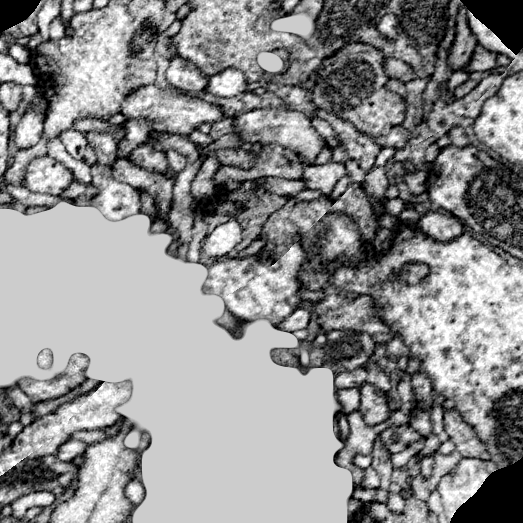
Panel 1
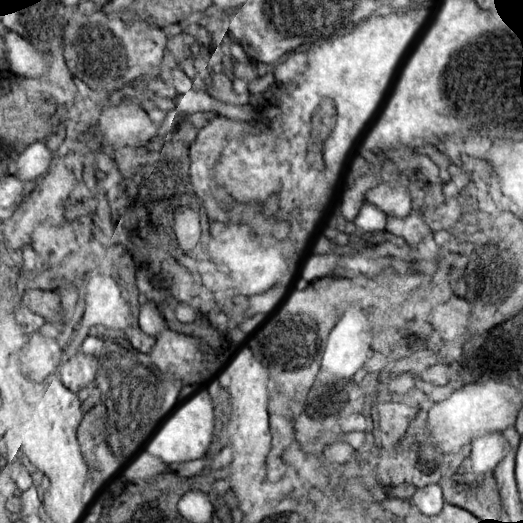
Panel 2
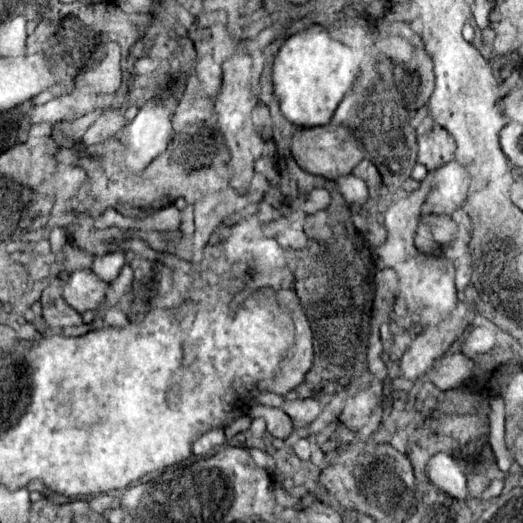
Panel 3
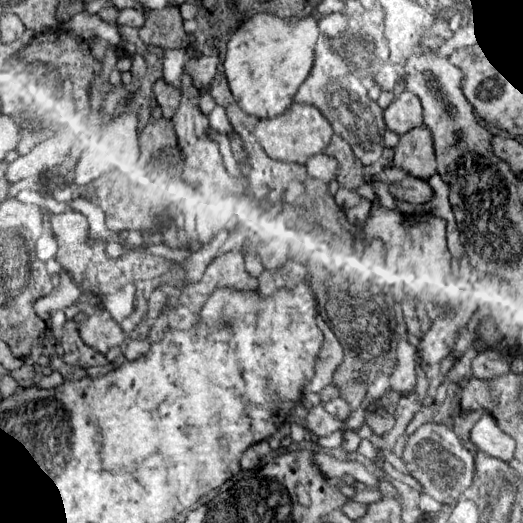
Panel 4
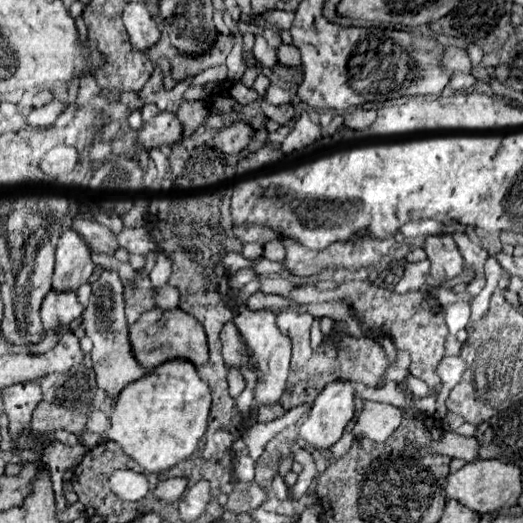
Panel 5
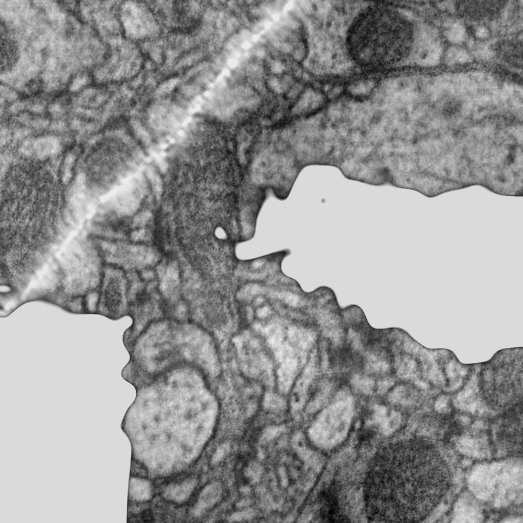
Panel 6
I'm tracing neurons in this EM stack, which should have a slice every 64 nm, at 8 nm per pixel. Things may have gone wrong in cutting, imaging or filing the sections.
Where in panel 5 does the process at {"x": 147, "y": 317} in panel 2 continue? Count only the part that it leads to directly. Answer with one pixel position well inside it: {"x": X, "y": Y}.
{"x": 166, "y": 297}

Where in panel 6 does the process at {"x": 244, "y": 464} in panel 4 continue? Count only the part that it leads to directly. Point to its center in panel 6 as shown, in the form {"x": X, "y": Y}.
{"x": 362, "y": 88}

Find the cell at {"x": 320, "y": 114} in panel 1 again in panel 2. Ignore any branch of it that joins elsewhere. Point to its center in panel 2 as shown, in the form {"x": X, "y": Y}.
{"x": 181, "y": 84}

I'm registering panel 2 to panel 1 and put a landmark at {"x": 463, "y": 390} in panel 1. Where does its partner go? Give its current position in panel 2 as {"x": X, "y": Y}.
{"x": 422, "y": 116}

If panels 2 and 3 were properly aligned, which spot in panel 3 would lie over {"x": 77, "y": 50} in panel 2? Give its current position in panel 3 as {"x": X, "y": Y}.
{"x": 400, "y": 481}

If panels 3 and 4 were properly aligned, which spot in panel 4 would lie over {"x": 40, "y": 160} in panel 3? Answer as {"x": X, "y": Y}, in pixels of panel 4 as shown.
{"x": 34, "y": 210}

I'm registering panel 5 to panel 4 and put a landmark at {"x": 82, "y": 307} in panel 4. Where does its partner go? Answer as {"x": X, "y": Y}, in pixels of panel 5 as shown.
{"x": 448, "y": 292}

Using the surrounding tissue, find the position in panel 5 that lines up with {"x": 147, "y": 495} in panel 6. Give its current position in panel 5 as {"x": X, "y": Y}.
{"x": 140, "y": 490}

